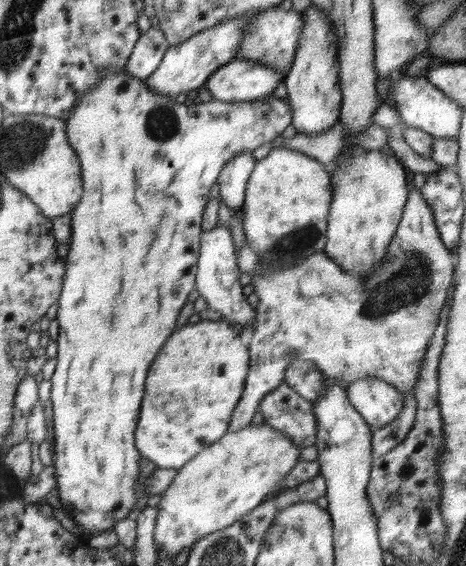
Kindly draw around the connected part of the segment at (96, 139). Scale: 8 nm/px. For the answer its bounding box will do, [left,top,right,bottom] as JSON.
[50,69,293,540]

